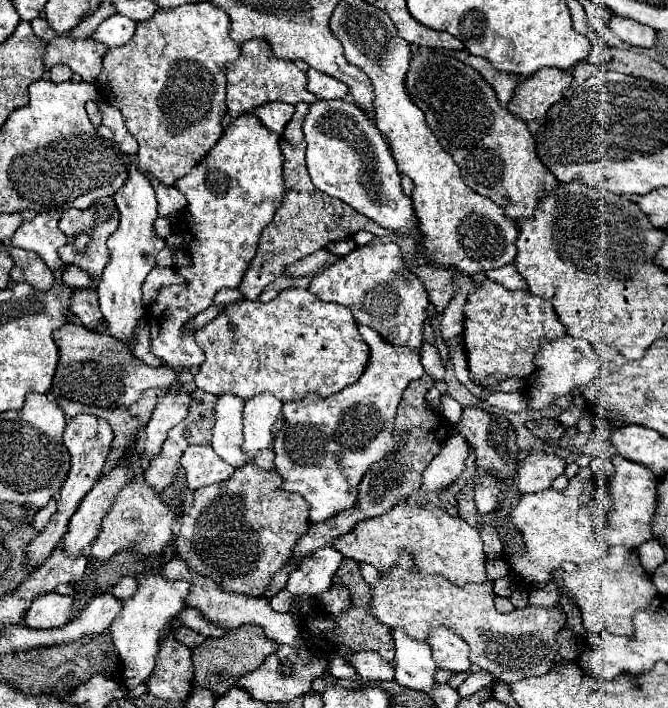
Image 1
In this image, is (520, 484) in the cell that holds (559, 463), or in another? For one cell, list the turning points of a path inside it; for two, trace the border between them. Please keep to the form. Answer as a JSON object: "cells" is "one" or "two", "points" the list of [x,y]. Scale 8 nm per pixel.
{"cells":"one","points":[[540,465]]}

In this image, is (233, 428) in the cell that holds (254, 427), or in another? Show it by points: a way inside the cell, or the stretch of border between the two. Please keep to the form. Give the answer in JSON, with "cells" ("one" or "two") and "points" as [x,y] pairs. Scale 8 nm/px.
{"cells":"two","points":[[246,401],[243,410],[244,440],[241,444],[241,448],[242,451],[246,454],[246,457],[248,457],[249,462]]}

